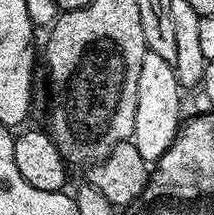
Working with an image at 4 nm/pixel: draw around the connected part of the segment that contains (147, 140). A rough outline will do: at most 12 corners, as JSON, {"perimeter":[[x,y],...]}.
{"perimeter":[[146,50],[132,151],[155,164],[182,111],[174,64]]}

